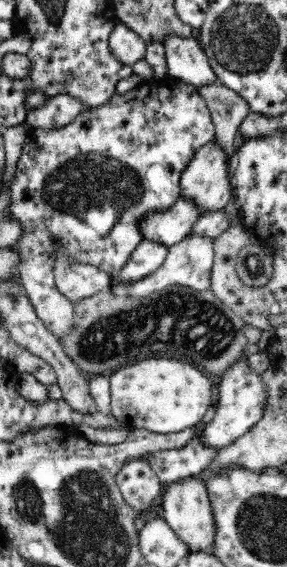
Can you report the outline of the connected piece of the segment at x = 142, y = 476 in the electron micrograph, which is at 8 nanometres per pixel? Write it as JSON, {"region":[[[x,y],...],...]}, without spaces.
{"region":[[[130,459],[116,476],[125,502],[139,513],[150,508],[162,492],[163,483],[148,459]]]}

